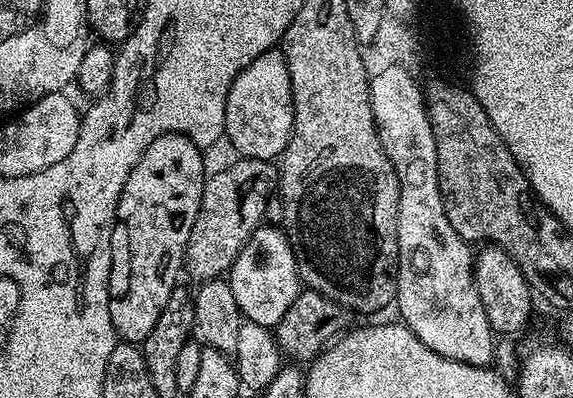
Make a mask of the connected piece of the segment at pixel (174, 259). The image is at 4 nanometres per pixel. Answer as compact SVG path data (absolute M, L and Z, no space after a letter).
M158 135L121 189L115 225L111 228L111 272L107 286L111 298L109 317L120 340L142 344L180 282L189 233L203 196L203 155L187 135Z

